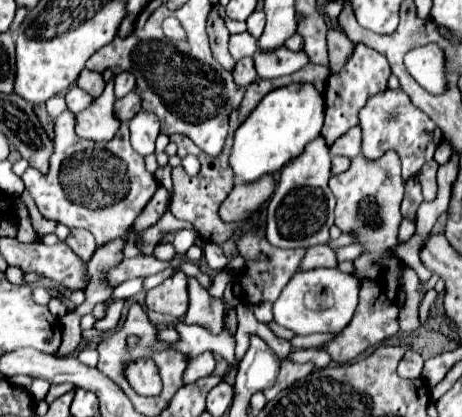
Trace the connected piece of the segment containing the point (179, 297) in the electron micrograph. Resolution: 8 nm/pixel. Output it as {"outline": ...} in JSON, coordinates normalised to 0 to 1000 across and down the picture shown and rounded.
{"outline":[[[379,652],[353,681],[323,695],[314,729],[331,748],[396,763],[405,748],[405,662],[400,652]]]}

